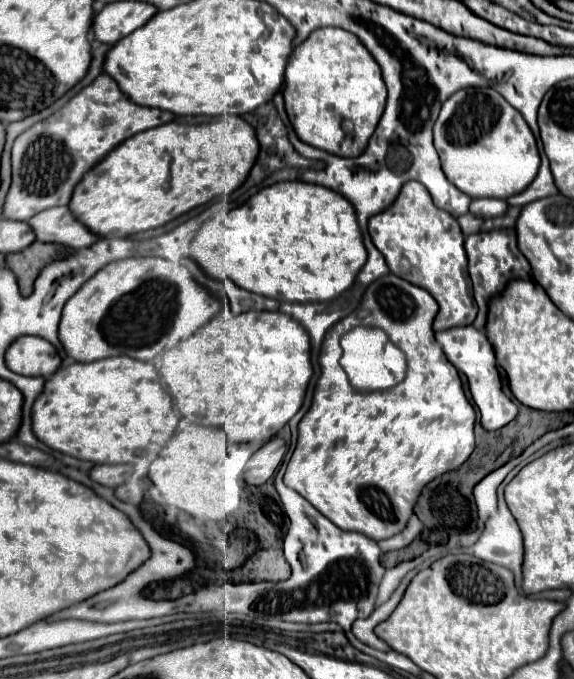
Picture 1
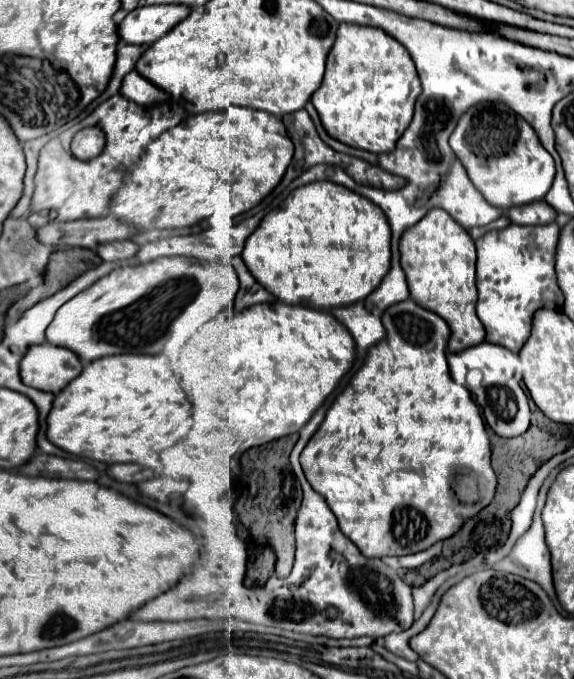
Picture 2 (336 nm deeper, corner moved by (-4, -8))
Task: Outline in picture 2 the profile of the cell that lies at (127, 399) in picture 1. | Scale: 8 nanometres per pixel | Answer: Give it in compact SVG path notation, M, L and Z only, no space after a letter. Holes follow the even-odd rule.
M117 354L89 362L53 402L47 438L61 450L97 462L141 462L162 467L159 454L193 428L191 402L171 372L165 354Z

